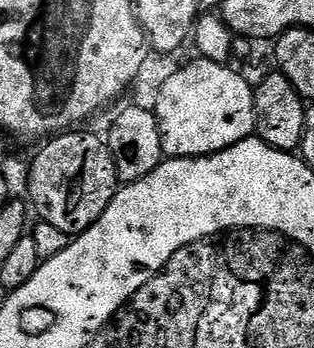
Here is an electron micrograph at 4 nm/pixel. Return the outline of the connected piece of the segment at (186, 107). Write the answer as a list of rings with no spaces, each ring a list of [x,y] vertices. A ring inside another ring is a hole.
[[[196,58],[193,64],[180,68],[160,88],[156,96],[154,111],[160,127],[162,150],[165,157],[212,156],[238,142],[249,139],[256,131],[254,114],[254,88],[244,76],[239,76],[228,64],[216,64],[213,60]]]

